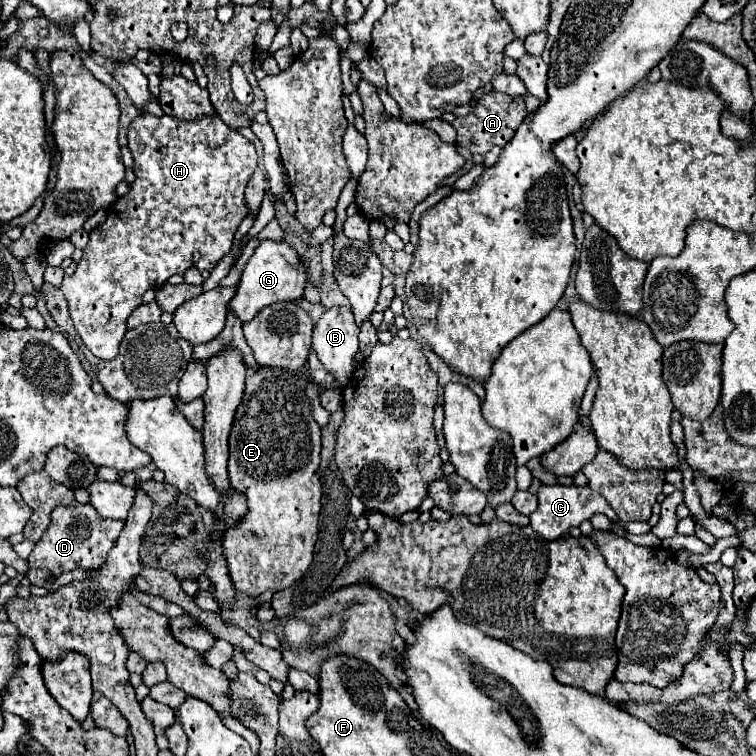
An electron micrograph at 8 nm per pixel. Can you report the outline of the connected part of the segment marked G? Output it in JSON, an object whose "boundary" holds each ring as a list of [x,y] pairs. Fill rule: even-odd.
{"boundary":[[[263,240],[255,254],[251,256],[249,264],[245,266],[241,280],[237,284],[235,296],[229,300],[227,308],[229,312],[235,312],[235,316],[245,324],[249,322],[261,308],[273,304],[273,302],[287,302],[297,300],[303,296],[303,286],[307,282],[307,270],[299,258],[299,254],[287,244],[287,242],[273,242]]]}

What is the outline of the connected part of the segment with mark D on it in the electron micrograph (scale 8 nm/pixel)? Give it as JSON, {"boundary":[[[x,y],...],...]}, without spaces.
{"boundary":[[[75,504],[73,508],[57,506],[51,514],[51,524],[45,530],[43,538],[37,542],[35,550],[29,554],[29,572],[27,578],[35,586],[43,586],[47,582],[47,574],[63,574],[71,572],[75,568],[83,570],[97,570],[103,566],[103,558],[107,558],[107,552],[115,546],[115,540],[119,538],[123,530],[121,520],[109,520],[99,518],[99,512],[95,512],[89,504]]]}

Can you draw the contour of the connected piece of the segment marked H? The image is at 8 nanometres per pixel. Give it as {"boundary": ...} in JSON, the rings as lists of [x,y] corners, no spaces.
{"boundary":[[[141,114],[141,116],[135,118],[135,122],[129,128],[129,150],[131,150],[131,154],[135,158],[133,170],[137,174],[137,180],[131,184],[131,192],[125,194],[123,198],[119,198],[115,202],[115,206],[111,206],[107,210],[107,220],[101,226],[97,226],[95,230],[91,230],[89,244],[83,248],[83,260],[77,264],[75,274],[73,276],[65,276],[63,278],[63,284],[61,284],[61,292],[67,298],[69,314],[71,314],[71,320],[73,320],[73,326],[75,326],[77,334],[81,336],[81,340],[85,342],[85,346],[97,358],[101,358],[101,360],[111,360],[113,356],[117,356],[119,344],[121,344],[121,340],[123,340],[123,336],[127,332],[127,318],[141,304],[141,298],[143,298],[143,294],[149,288],[159,288],[163,282],[167,282],[169,276],[173,276],[173,274],[185,274],[185,270],[191,268],[191,266],[197,266],[199,270],[211,272],[215,268],[215,264],[231,250],[235,230],[241,224],[241,220],[247,216],[247,206],[245,206],[243,192],[245,192],[245,186],[247,186],[249,178],[253,176],[253,172],[257,168],[257,152],[255,152],[255,146],[245,136],[241,136],[237,130],[229,128],[227,124],[223,124],[223,120],[219,120],[219,116],[203,118],[203,120],[195,120],[195,122],[181,122],[181,120],[175,120],[171,116],[157,118],[157,116]]]}

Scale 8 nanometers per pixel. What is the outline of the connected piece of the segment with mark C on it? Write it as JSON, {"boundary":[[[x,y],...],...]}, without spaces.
{"boundary":[[[543,484],[537,492],[537,498],[539,498],[539,508],[529,516],[531,528],[547,540],[557,540],[557,538],[565,536],[569,532],[569,528],[575,528],[581,522],[589,520],[595,512],[601,512],[601,514],[609,516],[611,520],[617,520],[613,508],[607,504],[607,500],[603,500],[603,496],[599,496],[599,492],[591,492],[591,488],[587,488],[587,486],[575,486],[575,484],[547,486],[547,484]]]}

